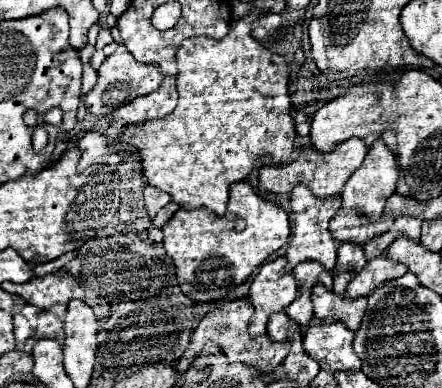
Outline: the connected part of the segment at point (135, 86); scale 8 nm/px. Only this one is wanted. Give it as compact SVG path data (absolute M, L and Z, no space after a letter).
M123 44L117 48L115 54L105 58L105 62L101 64L97 74L99 74L97 84L83 98L83 102L85 102L85 106L91 114L93 112L109 112L111 114L113 110L125 106L129 100L133 100L137 96L143 96L143 94L149 94L149 92L153 92L161 86L161 68L157 64L137 62Z

